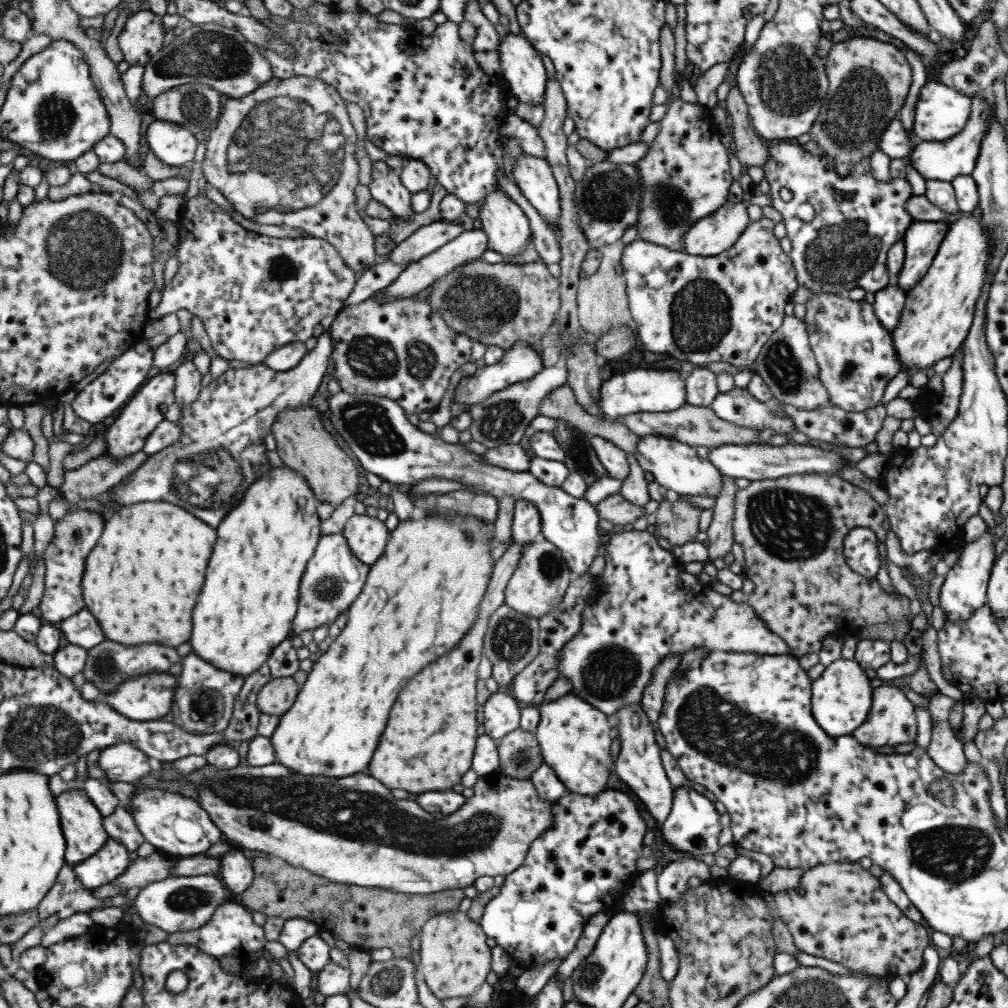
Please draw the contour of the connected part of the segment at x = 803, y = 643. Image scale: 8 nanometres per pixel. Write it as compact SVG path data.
M816 472L792 474L787 477L780 477L774 480L755 480L750 481L749 485L743 490L738 490L736 496L734 496L734 515L732 518L732 537L735 544L741 546L742 555L745 563L745 576L753 582L753 590L747 595L746 604L749 605L753 612L765 623L765 626L773 633L776 634L787 645L788 654L792 657L800 657L803 654L811 654L811 652L818 653L821 648L821 641L826 636L833 636L835 638L841 638L841 640L847 639L850 636L860 634L866 626L872 624L879 624L880 622L886 622L892 626L894 636L898 639L902 639L910 629L909 625L909 600L907 597L897 593L896 595L890 595L887 591L884 591L878 580L875 577L870 579L853 572L847 564L845 564L844 556L842 555L842 542L849 529L857 527L868 528L876 534L876 538L879 541L885 540L885 534L890 529L890 524L886 519L886 514L882 505L875 502L867 492L861 490L845 480L841 480L837 475L833 474L817 474Z

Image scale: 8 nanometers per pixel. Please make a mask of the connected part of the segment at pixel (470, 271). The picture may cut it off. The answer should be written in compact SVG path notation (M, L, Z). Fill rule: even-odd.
M476 258L434 282L427 301L443 314L455 333L467 334L473 343L499 346L507 352L517 342L525 341L541 354L541 338L557 322L562 296L560 278L551 276L543 263L489 264Z

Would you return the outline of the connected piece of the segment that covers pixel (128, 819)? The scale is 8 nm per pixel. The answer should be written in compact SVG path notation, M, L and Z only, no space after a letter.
M121 804L113 815L104 818L104 826L108 830L110 838L121 841L130 852L137 851L146 841L144 834L137 827L131 811L122 807Z

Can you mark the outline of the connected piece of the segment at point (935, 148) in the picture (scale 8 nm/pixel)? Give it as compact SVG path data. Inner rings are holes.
M982 92L970 95L970 109L965 126L951 138L937 142L921 141L912 148L909 154L910 166L916 170L924 180L951 182L959 175L970 175L978 157L981 139L988 131L992 110L984 99Z

